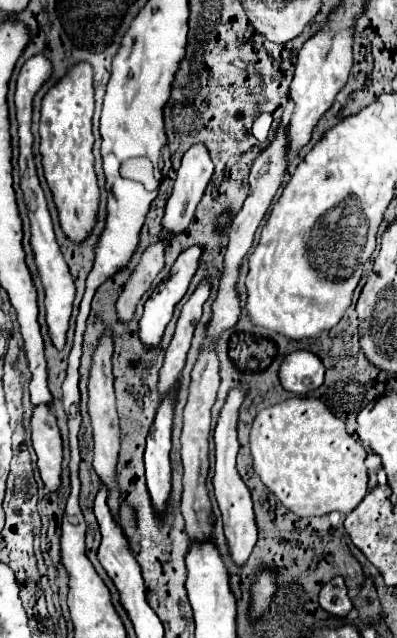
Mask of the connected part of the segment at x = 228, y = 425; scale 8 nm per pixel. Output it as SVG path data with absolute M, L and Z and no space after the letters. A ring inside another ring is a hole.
M240 383L238 387L230 389L228 397L226 397L226 403L220 411L220 417L218 417L218 425L214 429L214 443L216 443L216 473L214 473L214 493L216 493L216 501L220 505L220 511L222 511L222 521L224 521L224 535L226 535L226 545L230 549L230 557L232 561L242 567L254 545L256 545L256 523L254 523L254 511L252 511L252 501L250 501L250 491L246 487L246 483L240 479L238 471L236 471L236 455L238 455L238 411L244 403L248 395L248 385Z

